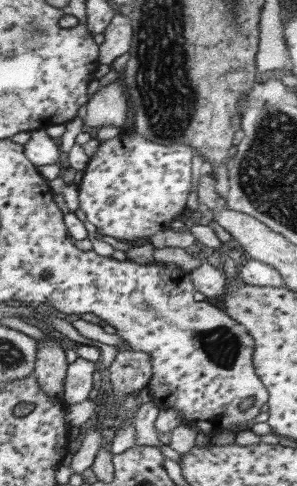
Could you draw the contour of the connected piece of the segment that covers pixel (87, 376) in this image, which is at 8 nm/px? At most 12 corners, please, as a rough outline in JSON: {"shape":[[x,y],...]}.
{"shape":[[79,357],[67,364],[62,400],[82,402],[96,363]]}

